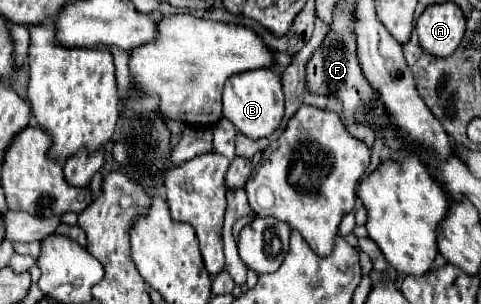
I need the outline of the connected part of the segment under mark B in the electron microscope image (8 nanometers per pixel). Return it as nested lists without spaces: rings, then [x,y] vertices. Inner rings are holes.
[[[255,69],[237,73],[227,79],[223,87],[223,115],[249,139],[269,137],[273,131],[279,129],[283,119],[283,85],[279,75],[273,69]]]

